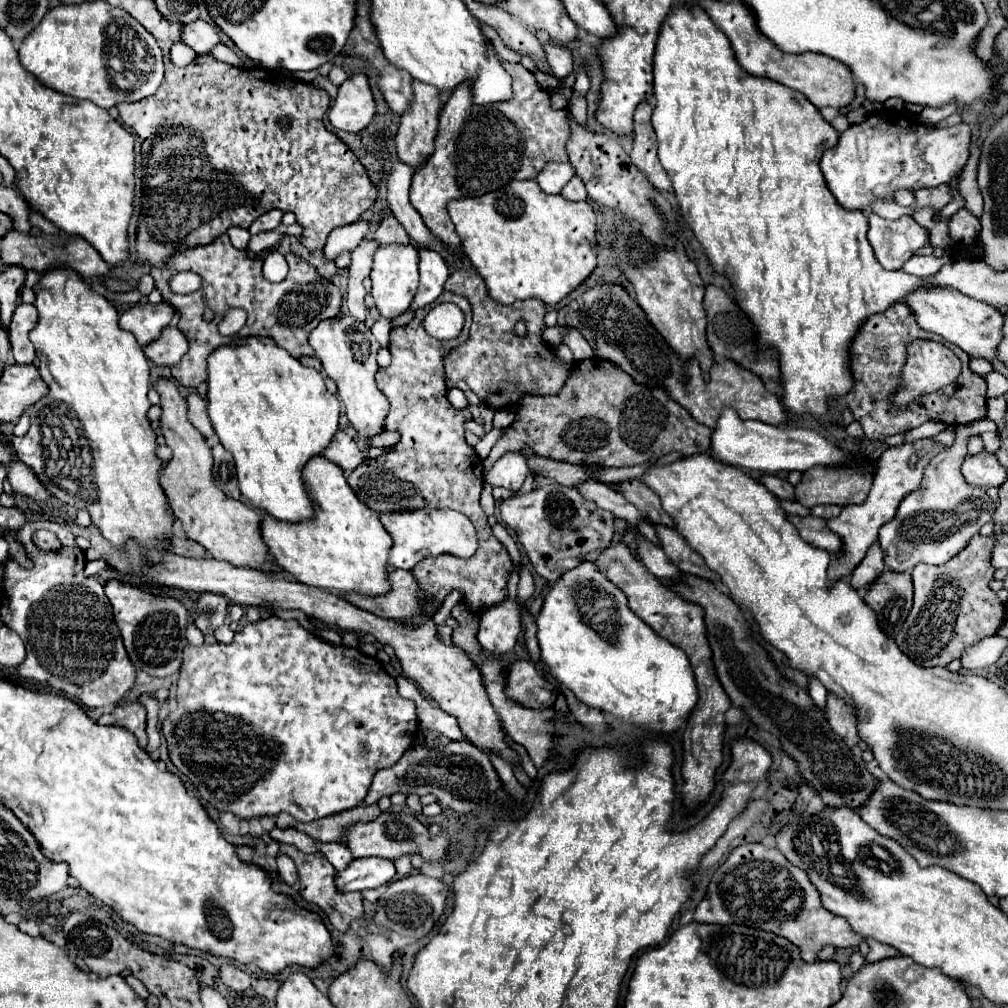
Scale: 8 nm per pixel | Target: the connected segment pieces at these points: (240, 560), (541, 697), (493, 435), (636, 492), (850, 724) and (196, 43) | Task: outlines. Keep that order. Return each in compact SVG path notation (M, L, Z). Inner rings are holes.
M157 378L153 382L153 388L161 396L161 410L163 410L161 420L159 420L161 434L165 436L165 444L173 450L173 458L163 466L163 470L159 474L159 482L161 482L161 488L163 488L165 496L167 496L167 502L169 502L173 514L181 520L185 534L191 540L203 544L217 560L227 560L233 566L251 566L251 568L265 570L265 572L267 570L279 570L279 568L275 568L273 564L267 562L267 546L261 540L261 530L259 530L261 514L257 514L255 510L243 506L239 500L223 496L223 492L219 492L219 488L215 486L213 476L211 476L211 470L213 470L211 446L207 444L205 436L201 436L199 430L187 420L187 400L179 394L177 386L167 378Z
M519 660L507 668L505 696L525 708L541 710L555 702L557 688L545 680L531 662Z
M493 428L477 446L475 446L475 450L479 452L479 456L487 456L489 454L489 450L491 450L491 446L497 442L497 438L499 436L503 436L507 432L507 428Z
M623 480L623 482L619 482L619 488L617 490L635 508L639 508L641 512L645 512L653 524L667 524L667 526L673 528L673 520L667 518L667 514L661 508L659 498L645 484L641 484L639 480Z
M827 696L827 712L825 712L831 730L849 746L855 748L859 744L857 724L851 720L851 708L843 704L843 700L835 700L835 696Z
M205 20L185 24L181 40L185 44L189 44L197 54L205 54L205 52L213 50L217 44L221 44L217 26L211 22L205 22Z

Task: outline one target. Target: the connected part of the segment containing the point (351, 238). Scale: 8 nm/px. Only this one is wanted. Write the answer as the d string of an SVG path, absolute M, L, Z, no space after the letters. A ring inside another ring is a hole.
M357 220L357 222L349 224L349 226L335 228L327 236L327 242L325 242L325 248L323 248L325 260L333 262L343 250L353 252L361 244L361 240L367 236L369 228L371 228L371 222L367 222L367 220Z

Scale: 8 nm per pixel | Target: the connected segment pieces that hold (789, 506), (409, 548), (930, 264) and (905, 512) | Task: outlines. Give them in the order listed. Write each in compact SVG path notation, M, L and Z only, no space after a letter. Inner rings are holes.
M781 500L781 506L783 506L783 510L785 510L787 514L801 514L801 516L807 516L807 514L811 514L811 510L809 510L809 508L805 508L805 506L801 506L799 502Z
M411 510L403 514L383 514L381 524L393 538L393 546L389 552L391 568L411 570L423 558L437 556L443 552L467 558L473 556L477 548L477 534L471 520L467 520L467 516L455 510Z
M949 252L943 258L935 258L933 254L931 256L913 256L911 260L907 260L903 264L903 270L907 274L915 274L915 276L931 276L931 274L939 272L939 268L943 264L951 264L951 262L953 262L953 258Z
M983 418L967 426L957 428L957 438L951 448L935 456L923 472L921 486L903 498L897 508L895 518L889 524L883 524L879 530L879 544L885 554L885 564L895 572L909 572L919 562L925 564L943 564L957 556L969 540L993 520L997 502L991 500L981 486L967 484L959 472L963 456L967 456L967 440L973 434L995 430L997 426Z

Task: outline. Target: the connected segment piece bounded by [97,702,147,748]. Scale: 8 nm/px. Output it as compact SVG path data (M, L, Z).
M129 702L129 704L119 704L113 712L103 714L99 720L99 724L113 724L113 726L123 726L129 732L133 732L139 740L139 746L145 748L147 746L147 732L145 732L145 708L139 702Z

